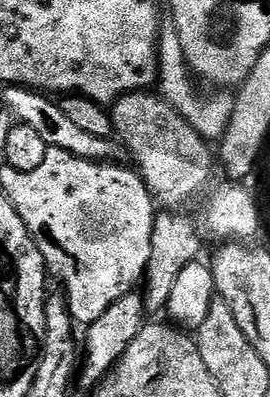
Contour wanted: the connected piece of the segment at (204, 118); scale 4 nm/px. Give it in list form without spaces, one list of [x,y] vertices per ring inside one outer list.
[[[173,27],[163,28],[158,38],[158,79],[157,92],[200,134],[207,143],[221,142],[224,131],[228,131],[228,123],[234,110],[234,93],[230,91],[214,91],[211,97],[198,93],[199,86],[190,72],[184,59],[184,51],[180,43],[180,35]]]

